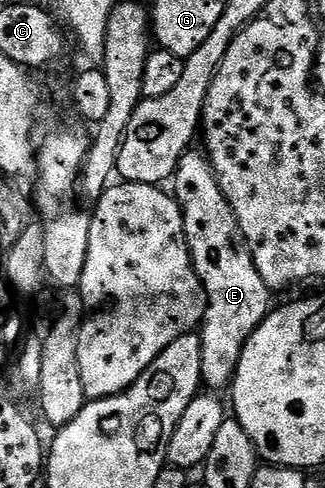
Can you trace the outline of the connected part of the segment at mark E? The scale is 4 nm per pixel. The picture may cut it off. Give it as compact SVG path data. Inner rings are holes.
M187 150L172 176L172 194L182 206L182 220L194 272L202 283L206 310L200 324L202 381L207 388L229 388L246 343L272 310L272 292L254 264L232 213L216 181L210 161L201 150Z

